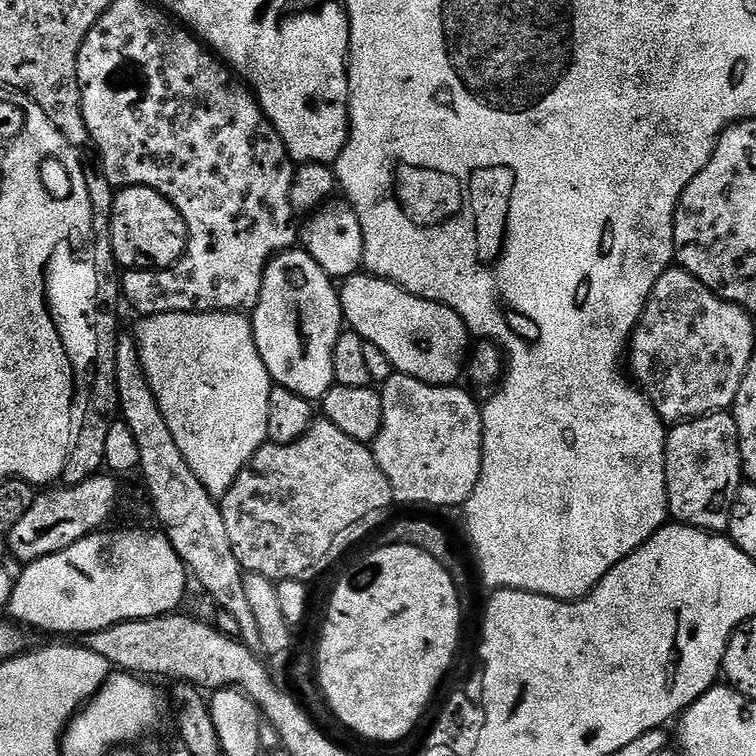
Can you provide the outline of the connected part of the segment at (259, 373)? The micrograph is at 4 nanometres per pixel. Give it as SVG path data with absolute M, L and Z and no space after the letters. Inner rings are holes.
M171 312L145 316L139 323L140 325L134 329L136 347L140 350L140 361L150 382L150 390L162 410L162 418L166 418L166 426L170 426L170 434L174 434L174 442L178 442L178 450L182 450L182 458L186 458L190 470L196 475L196 481L209 496L219 498L231 486L234 478L238 478L238 474L248 465L250 458L254 458L254 454L268 440L266 410L270 410L270 394L274 385L272 375L266 370L266 362L262 362L262 354L258 354L251 319L244 312Z

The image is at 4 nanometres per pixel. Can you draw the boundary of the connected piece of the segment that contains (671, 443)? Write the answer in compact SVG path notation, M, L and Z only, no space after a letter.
M727 411L712 412L708 416L697 416L695 420L685 420L667 433L664 441L664 490L668 511L675 523L701 528L703 532L727 533L730 510L734 506L734 498L741 483L740 435L736 419Z

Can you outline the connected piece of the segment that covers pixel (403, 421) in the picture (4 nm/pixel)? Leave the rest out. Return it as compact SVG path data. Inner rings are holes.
M393 374L391 378L382 386L380 392L382 398L382 428L378 430L376 440L372 441L370 447L372 454L378 466L382 470L382 474L386 474L386 478L390 482L390 490L392 491L393 501L397 505L400 504L429 504L432 510L437 510L444 506L462 506L470 498L470 494L474 494L474 486L478 486L478 478L482 474L482 454L484 453L484 427L482 426L481 405L476 404L476 400L468 392L463 392L460 386L445 386L442 384L427 384L413 376L403 374Z

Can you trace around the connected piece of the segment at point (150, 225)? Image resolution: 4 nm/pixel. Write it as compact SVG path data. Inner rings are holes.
M146 186L121 188L112 203L112 253L121 269L171 268L179 262L188 245L186 222L158 190Z

